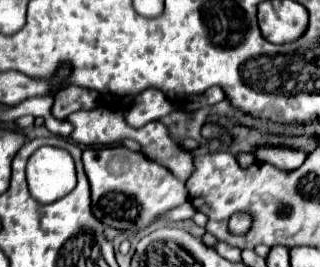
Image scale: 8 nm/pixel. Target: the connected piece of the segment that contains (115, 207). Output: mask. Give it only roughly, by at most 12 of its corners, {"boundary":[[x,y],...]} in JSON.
{"boundary":[[124,146],[86,148],[92,212],[140,232],[188,202],[166,166]]}

